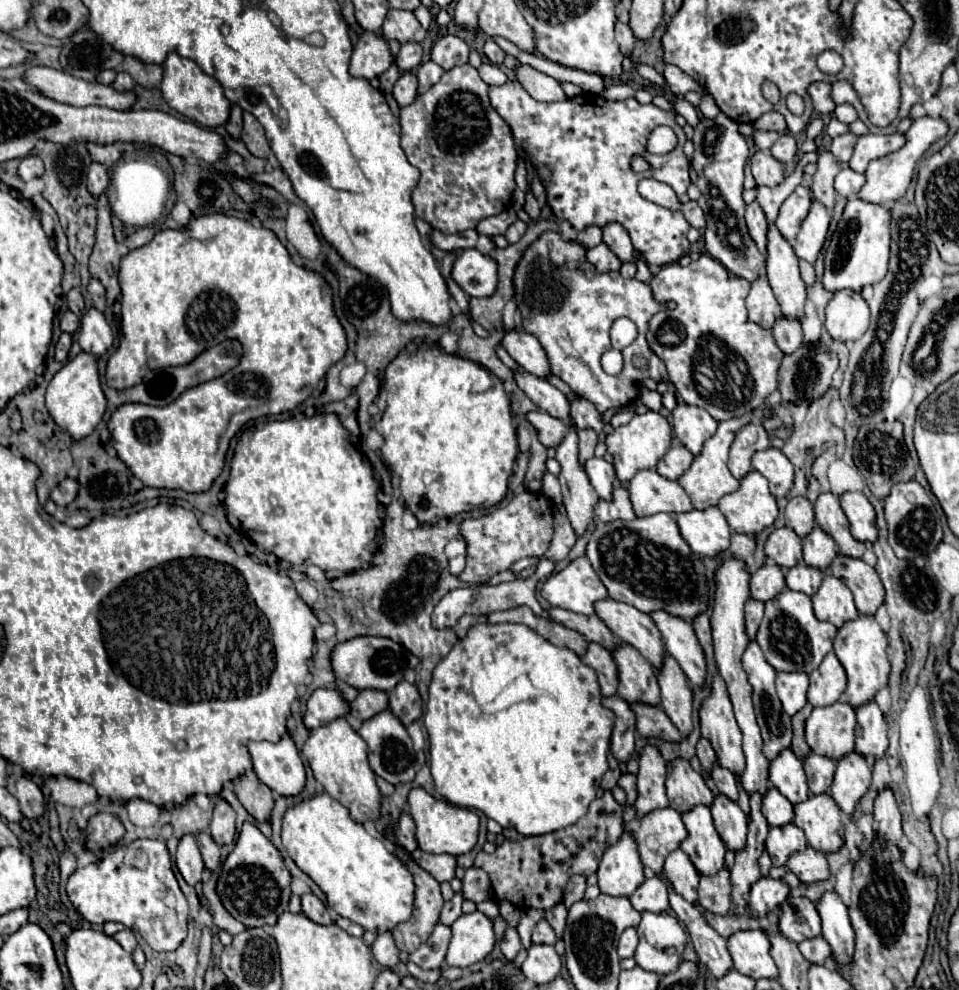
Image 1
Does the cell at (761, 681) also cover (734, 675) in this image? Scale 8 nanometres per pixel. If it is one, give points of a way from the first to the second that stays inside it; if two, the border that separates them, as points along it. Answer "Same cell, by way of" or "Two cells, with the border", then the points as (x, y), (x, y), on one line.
Two cells, with the border (750, 642), (742, 655), (742, 663), (748, 674), (749, 684), (752, 686), (751, 698), (756, 721), (761, 731), (762, 753), (769, 760)

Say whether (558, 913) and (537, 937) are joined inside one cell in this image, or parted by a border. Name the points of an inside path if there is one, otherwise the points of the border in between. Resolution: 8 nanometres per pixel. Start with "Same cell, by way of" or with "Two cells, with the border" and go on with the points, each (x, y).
Two cells, with the border (545, 918), (546, 921), (548, 921), (548, 923), (552, 926), (552, 929), (554, 929), (554, 931), (557, 933), (557, 936), (559, 938)

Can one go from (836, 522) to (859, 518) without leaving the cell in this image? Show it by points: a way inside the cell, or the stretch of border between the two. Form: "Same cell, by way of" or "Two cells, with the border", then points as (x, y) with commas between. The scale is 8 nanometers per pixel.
Two cells, with the border (840, 498), (842, 511), (844, 512), (844, 515), (846, 515), (846, 517), (848, 518), (851, 534), (858, 541), (861, 541), (862, 543), (866, 544)

